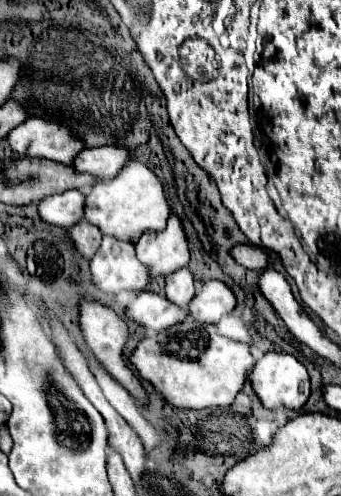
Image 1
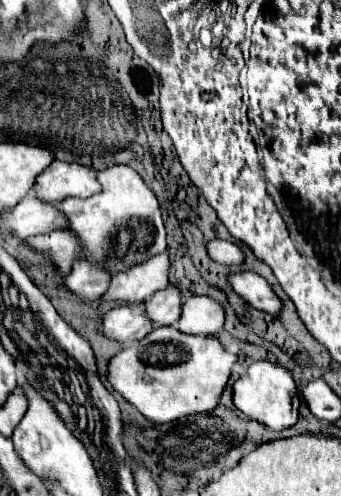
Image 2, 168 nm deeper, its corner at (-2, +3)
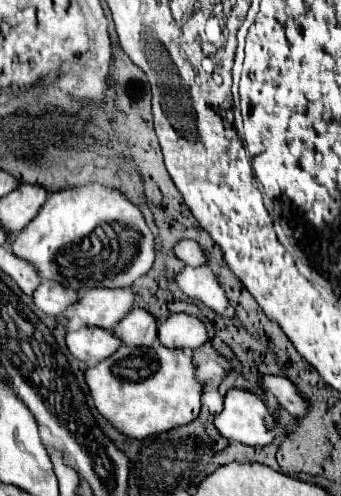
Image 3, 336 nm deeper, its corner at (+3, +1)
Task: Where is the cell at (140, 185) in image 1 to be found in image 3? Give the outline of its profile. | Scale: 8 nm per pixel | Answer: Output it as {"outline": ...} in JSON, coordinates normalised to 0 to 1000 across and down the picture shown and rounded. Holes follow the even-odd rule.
{"outline":[[[287,367],[152,387],[135,411],[117,419],[111,435],[65,464],[65,472],[47,476],[29,500],[41,512],[88,524],[111,540],[123,565],[164,565],[182,577],[223,585],[381,577],[446,540],[457,516],[452,472],[440,468],[411,419],[387,411],[346,379],[323,379]]]}

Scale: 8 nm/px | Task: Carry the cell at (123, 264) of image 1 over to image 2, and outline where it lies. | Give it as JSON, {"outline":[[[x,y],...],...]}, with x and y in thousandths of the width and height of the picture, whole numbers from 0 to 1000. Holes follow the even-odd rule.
{"outline":[[[214,528],[208,548],[185,560],[185,577],[238,605],[284,605],[320,577],[326,552],[267,528]]]}

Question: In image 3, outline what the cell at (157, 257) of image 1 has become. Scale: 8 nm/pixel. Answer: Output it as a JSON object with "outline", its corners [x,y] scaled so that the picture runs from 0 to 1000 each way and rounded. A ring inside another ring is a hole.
{"outline":[[[264,581],[240,589],[240,605],[229,613],[211,613],[188,633],[199,641],[229,637],[246,653],[276,653],[276,657],[311,657],[328,661],[340,657],[393,617],[393,585],[387,581]]]}

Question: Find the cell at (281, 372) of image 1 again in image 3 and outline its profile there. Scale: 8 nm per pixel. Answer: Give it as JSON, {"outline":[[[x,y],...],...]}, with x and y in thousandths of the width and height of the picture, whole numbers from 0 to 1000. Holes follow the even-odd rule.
{"outline":[[[674,782],[663,790],[657,827],[628,847],[633,863],[669,887],[733,895],[733,899],[786,899],[809,883],[804,843],[792,839],[762,794],[721,782]]]}

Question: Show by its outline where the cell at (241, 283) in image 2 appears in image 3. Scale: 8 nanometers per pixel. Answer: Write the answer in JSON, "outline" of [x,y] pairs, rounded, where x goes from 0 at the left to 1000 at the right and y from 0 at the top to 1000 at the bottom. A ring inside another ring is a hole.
{"outline":[[[545,536],[522,552],[516,565],[522,565],[545,601],[598,609],[610,621],[622,621],[645,637],[669,637],[669,641],[686,637],[686,617],[674,613],[633,552],[616,548],[610,536],[581,536],[581,540]]]}

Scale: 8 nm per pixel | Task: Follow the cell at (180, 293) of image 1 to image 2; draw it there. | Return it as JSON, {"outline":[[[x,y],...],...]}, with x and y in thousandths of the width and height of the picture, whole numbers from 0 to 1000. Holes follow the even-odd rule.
{"outline":[[[490,577],[449,593],[425,613],[431,641],[449,657],[513,657],[531,633],[531,593],[513,577]]]}

